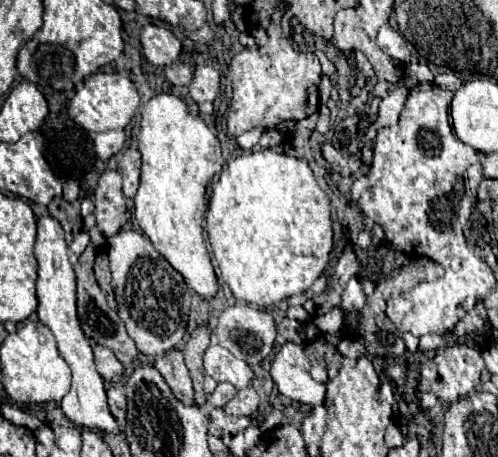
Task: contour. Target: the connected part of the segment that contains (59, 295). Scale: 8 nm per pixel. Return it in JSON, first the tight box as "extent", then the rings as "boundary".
{"extent":[34,216,118,434],"boundary":[[[38,216],[36,222],[38,222],[38,234],[36,234],[36,244],[34,244],[34,254],[38,260],[38,282],[36,282],[38,318],[54,334],[60,356],[66,360],[66,364],[72,370],[72,386],[60,404],[62,412],[68,420],[72,420],[78,426],[84,426],[90,430],[92,428],[106,430],[106,432],[116,434],[118,424],[112,418],[108,404],[106,404],[104,380],[96,372],[90,342],[88,338],[84,338],[84,332],[80,330],[80,320],[76,316],[76,274],[68,260],[68,246],[64,242],[64,230],[60,222],[52,216]]]}

